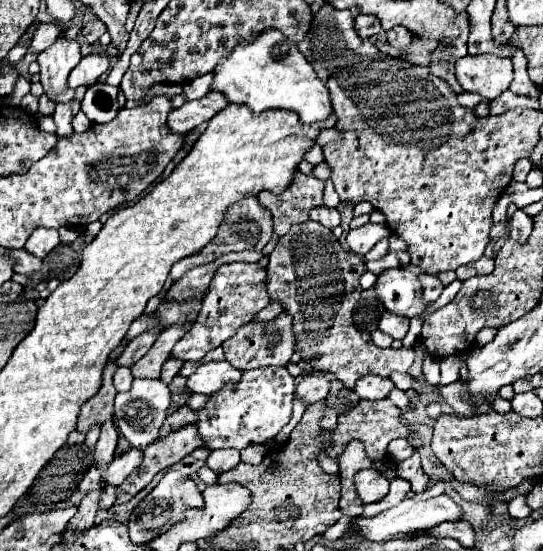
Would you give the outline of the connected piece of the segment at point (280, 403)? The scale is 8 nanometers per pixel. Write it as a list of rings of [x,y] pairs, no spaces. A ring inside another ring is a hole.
[[[263,367],[245,371],[235,387],[225,387],[219,395],[211,395],[207,405],[199,409],[199,435],[209,449],[245,449],[249,443],[261,445],[273,439],[291,417],[291,399],[295,397],[295,379],[285,367]]]

